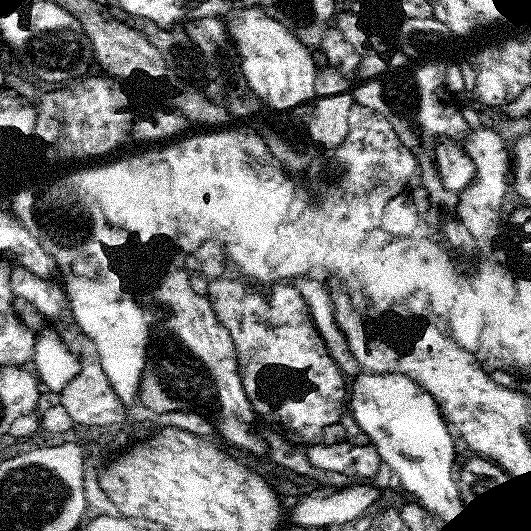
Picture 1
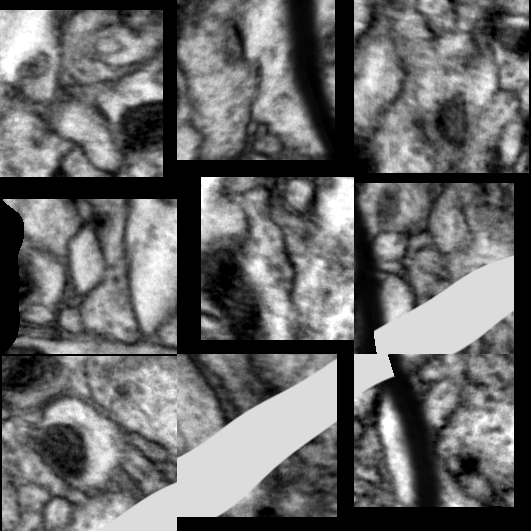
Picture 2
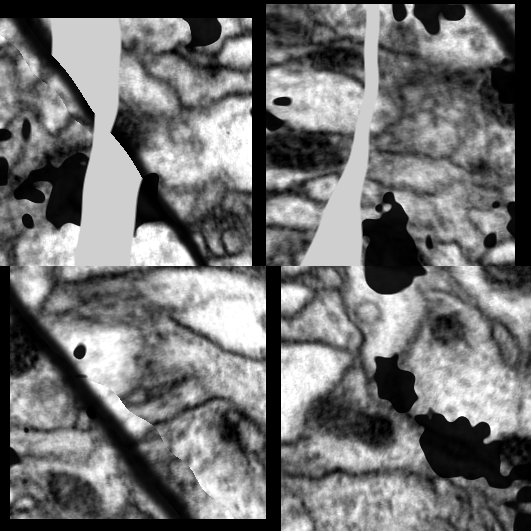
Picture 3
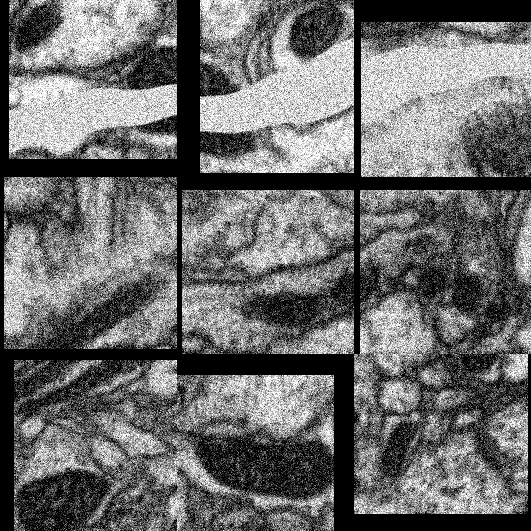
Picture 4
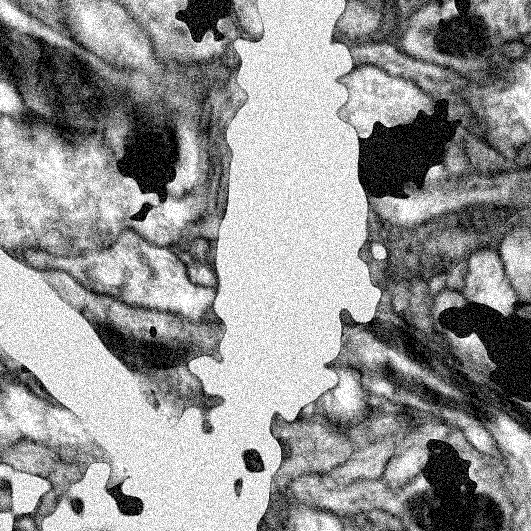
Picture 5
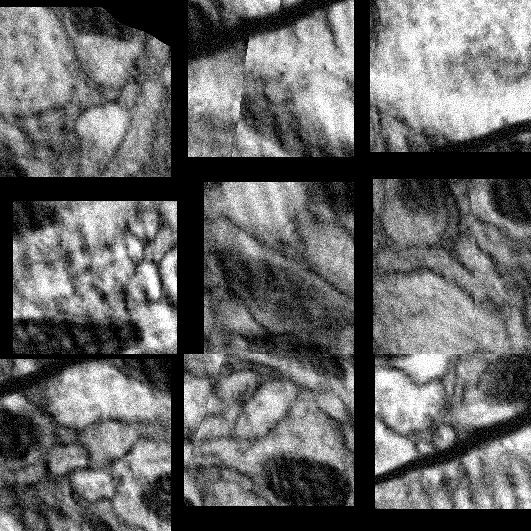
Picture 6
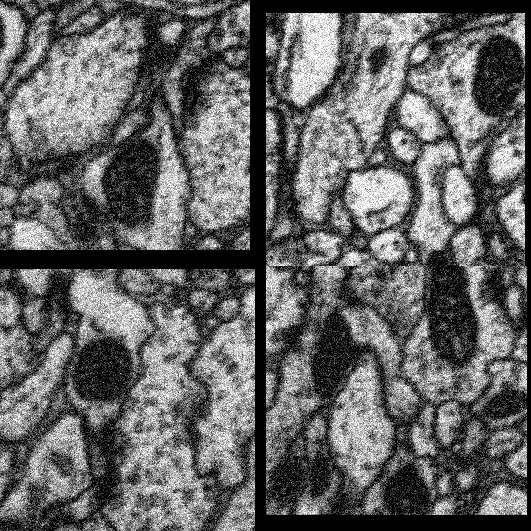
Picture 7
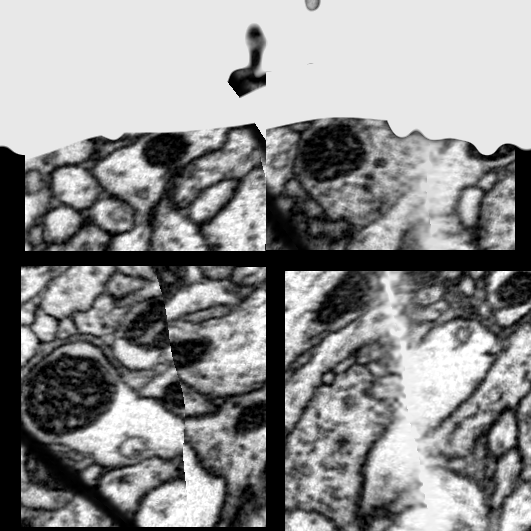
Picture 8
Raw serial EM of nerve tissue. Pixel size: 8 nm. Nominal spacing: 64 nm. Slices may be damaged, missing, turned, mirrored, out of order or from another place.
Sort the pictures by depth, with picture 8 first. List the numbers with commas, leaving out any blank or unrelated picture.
8, 3, 2, 1, 7, 6, 5, 4

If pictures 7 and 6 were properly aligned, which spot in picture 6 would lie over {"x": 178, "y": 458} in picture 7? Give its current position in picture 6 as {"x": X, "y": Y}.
{"x": 455, "y": 39}

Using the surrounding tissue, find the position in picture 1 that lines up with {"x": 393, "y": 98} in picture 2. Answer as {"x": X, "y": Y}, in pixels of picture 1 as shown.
{"x": 348, "y": 105}

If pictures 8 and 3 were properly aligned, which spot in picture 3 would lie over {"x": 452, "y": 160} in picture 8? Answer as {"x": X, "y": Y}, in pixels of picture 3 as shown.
{"x": 33, "y": 464}

